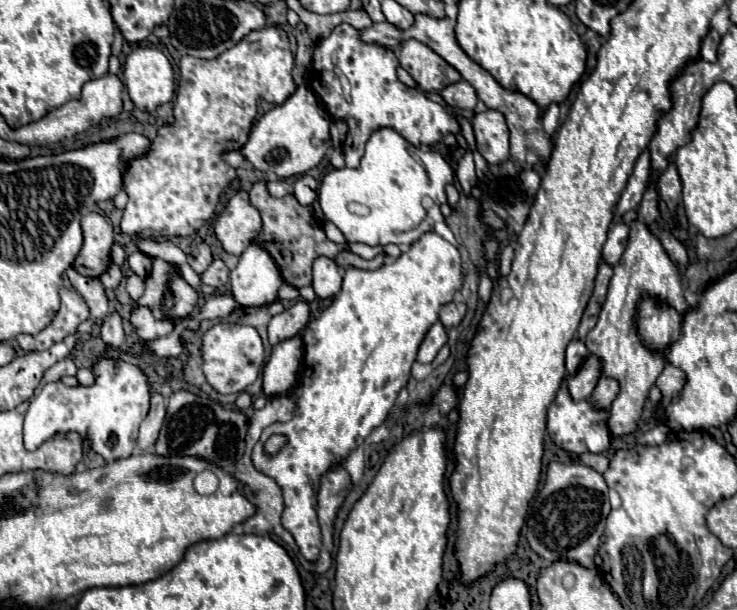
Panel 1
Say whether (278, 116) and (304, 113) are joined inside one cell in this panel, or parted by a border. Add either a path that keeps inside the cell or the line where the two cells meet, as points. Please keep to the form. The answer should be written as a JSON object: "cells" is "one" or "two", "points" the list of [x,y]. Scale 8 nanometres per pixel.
{"cells":"one","points":[[291,116]]}

